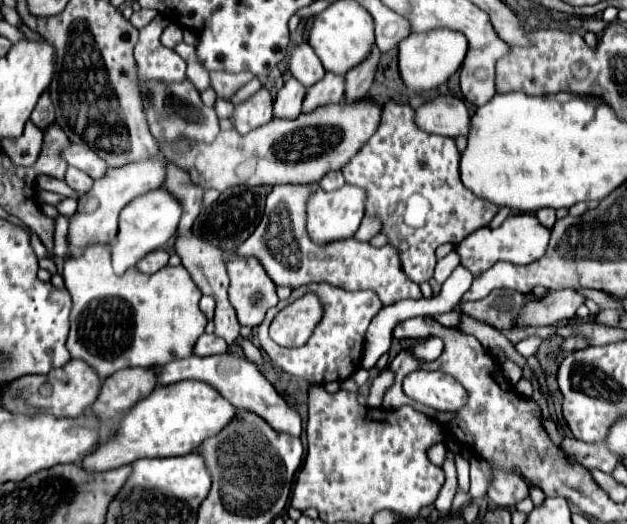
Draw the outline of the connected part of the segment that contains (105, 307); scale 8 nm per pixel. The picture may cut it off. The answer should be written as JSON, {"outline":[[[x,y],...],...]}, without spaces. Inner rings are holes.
{"outline":[[[91,245],[81,257],[67,259],[63,265],[65,287],[73,299],[71,309],[71,333],[67,339],[67,349],[73,359],[83,359],[89,367],[97,371],[101,379],[107,379],[113,371],[125,367],[153,367],[169,363],[175,359],[191,357],[197,339],[205,333],[207,317],[199,309],[201,291],[195,287],[193,279],[187,275],[185,267],[163,267],[155,275],[139,273],[135,267],[127,269],[125,275],[115,275],[111,267],[109,245]]]}

